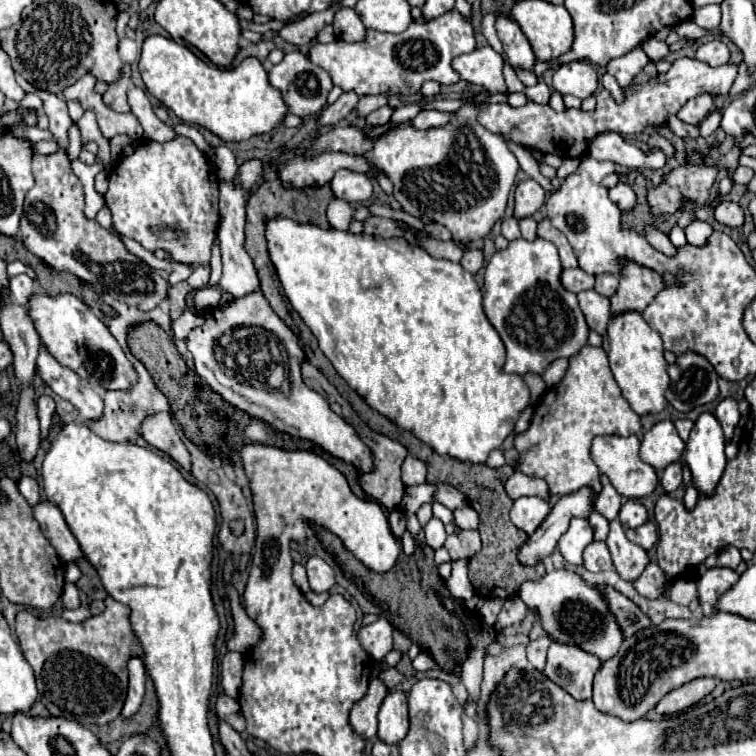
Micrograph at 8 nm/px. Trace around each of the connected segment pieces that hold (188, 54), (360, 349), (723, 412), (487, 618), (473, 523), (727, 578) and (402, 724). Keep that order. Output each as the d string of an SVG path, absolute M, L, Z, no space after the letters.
M155 34L143 42L139 72L147 92L181 122L207 128L223 142L243 142L255 134L271 132L287 114L281 92L269 84L267 72L257 58L245 58L231 70L217 68L195 56L187 46Z
M289 218L269 220L265 236L267 236L267 244L269 244L271 262L277 270L279 282L283 286L283 292L285 292L289 304L301 316L301 320L309 326L309 330L315 334L321 352L333 364L337 374L373 410L377 410L379 414L389 418L395 426L417 436L423 444L433 448L439 456L451 456L459 462L485 464L489 452L501 448L503 440L515 430L515 422L521 416L521 412L527 406L531 406L531 396L529 396L527 384L523 382L523 378L519 374L505 374L503 372L505 346L501 342L501 336L497 334L497 330L493 328L493 324L487 320L487 316L483 312L481 290L479 290L475 278L467 270L463 270L461 264L453 264L449 260L437 260L437 258L429 256L423 248L411 246L411 244L409 244L409 252L407 252L405 240L401 240L401 242L393 240L391 242L391 240L383 240L383 238L375 238L375 236L367 236L367 234L349 234L349 232L341 232L335 228L321 230L321 228L311 226L311 224L297 224Z
M733 398L721 400L721 404L719 404L717 410L715 410L715 418L721 422L725 442L731 442L733 430L735 430L737 422L739 422L739 408L737 408L737 402L735 402Z
M493 596L493 598L487 598L485 600L485 604L481 606L481 610L479 610L479 614L481 614L481 618L483 618L483 622L485 624L493 624L495 622L495 618L497 618L497 614L501 612L501 608L503 608L503 598L499 598L499 596Z
M469 506L459 508L453 512L453 516L455 516L455 524L459 528L463 528L463 530L475 530L477 528L477 512L473 508L469 508Z
M709 568L701 580L697 582L699 586L699 602L701 610L705 616L715 614L715 602L717 598L727 592L735 582L739 580L739 574L731 568Z
M391 692L383 700L379 714L379 740L385 744L399 744L407 732L409 732L409 720L407 720L407 696L403 692Z

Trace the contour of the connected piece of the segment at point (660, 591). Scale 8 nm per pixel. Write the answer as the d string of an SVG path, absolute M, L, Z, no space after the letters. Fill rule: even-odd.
M647 564L647 568L641 572L637 580L633 580L635 590L645 596L645 598L659 598L659 596L669 596L669 586L671 582L665 580L665 572L657 568L657 564Z

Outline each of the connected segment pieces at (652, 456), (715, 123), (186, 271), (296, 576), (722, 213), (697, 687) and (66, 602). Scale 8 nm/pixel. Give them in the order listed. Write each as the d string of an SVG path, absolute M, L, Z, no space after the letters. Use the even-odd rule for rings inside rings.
M671 420L657 422L649 432L645 432L641 440L641 460L651 464L655 470L663 470L671 462L681 460L683 450L685 442L681 444L681 438Z
M717 108L715 112L711 112L701 124L699 124L699 130L701 130L701 136L707 138L709 134L713 134L717 128L719 128L719 122L721 122L721 110Z
M175 262L173 264L173 274L169 276L169 284L177 284L181 280L187 280L191 276L191 272L193 272L193 266L183 264L183 262Z
M295 564L293 566L293 582L297 584L297 588L301 592L307 592L309 590L309 584L307 584L307 576L305 576L305 568L301 564Z
M719 202L715 206L715 218L725 226L739 228L745 222L745 212L737 202Z
M697 678L691 680L689 684L683 684L681 688L669 692L655 708L657 714L675 714L681 712L693 704L697 704L701 698L713 692L717 680L715 678Z
M65 584L65 592L63 592L63 606L67 610L79 608L79 590L75 584Z

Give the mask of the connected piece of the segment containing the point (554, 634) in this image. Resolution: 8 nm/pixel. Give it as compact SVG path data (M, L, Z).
M551 570L549 576L521 584L519 598L537 612L543 630L551 640L559 644L579 646L581 650L595 654L601 662L613 658L621 646L621 628L609 610L603 592L597 586L587 584L581 576L569 570Z

